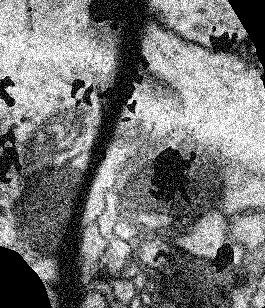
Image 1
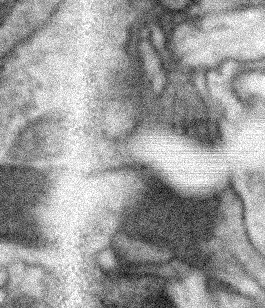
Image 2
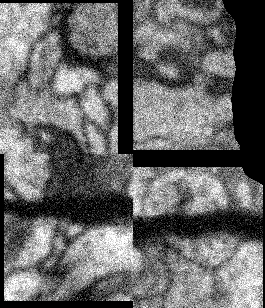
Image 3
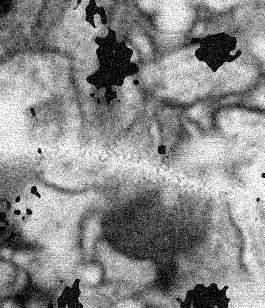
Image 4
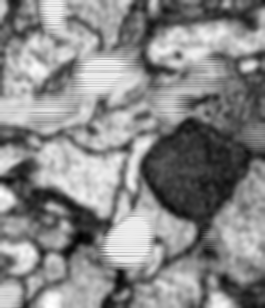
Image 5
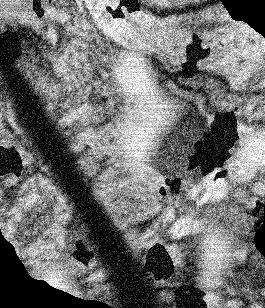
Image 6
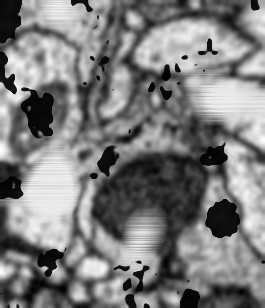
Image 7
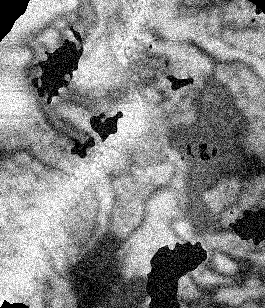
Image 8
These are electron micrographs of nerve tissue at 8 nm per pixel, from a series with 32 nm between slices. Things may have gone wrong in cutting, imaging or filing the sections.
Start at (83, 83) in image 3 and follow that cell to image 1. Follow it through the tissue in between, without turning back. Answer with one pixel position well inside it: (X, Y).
(124, 229)

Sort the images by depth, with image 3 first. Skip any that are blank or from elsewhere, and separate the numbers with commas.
3, 5, 7, 4, 8, 2, 1, 6

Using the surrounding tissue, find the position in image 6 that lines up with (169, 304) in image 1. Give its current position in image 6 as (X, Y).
(258, 287)

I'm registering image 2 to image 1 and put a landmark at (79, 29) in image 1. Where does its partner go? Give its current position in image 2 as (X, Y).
(119, 43)

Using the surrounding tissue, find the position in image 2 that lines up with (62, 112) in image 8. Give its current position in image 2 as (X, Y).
(142, 52)

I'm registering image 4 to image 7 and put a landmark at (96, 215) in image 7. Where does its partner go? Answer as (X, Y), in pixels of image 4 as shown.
(103, 226)

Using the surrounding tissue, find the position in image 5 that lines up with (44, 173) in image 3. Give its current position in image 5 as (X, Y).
(234, 190)

